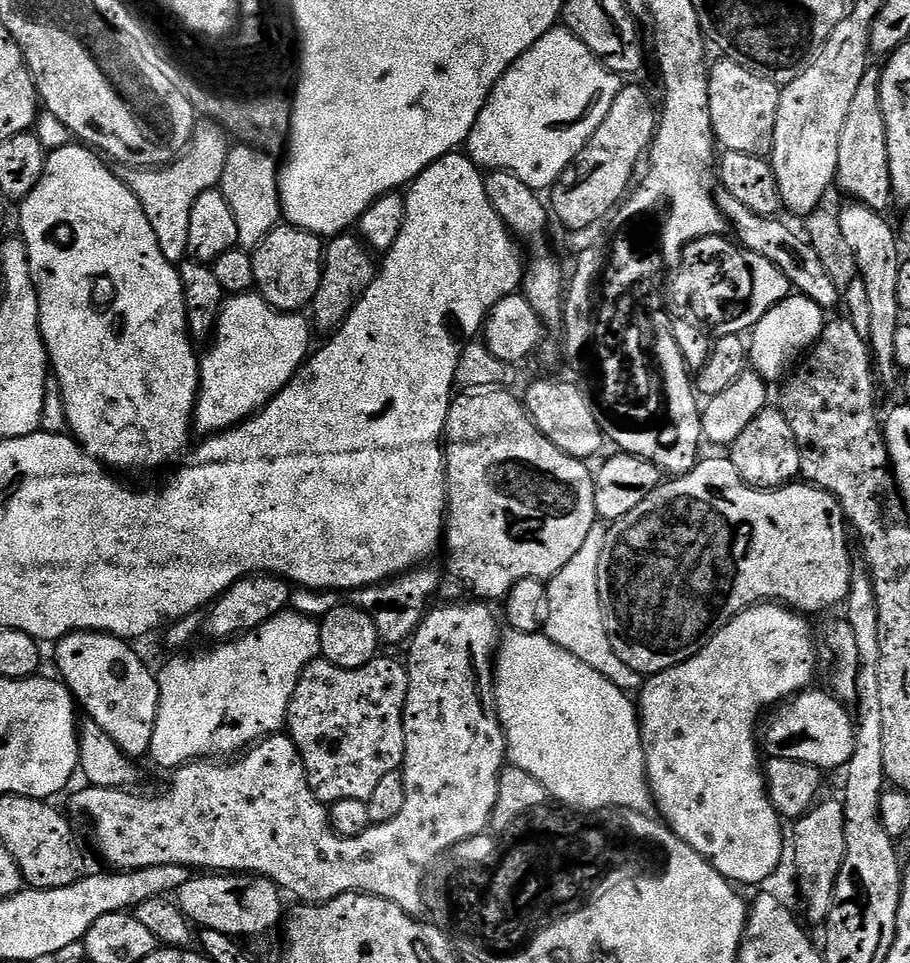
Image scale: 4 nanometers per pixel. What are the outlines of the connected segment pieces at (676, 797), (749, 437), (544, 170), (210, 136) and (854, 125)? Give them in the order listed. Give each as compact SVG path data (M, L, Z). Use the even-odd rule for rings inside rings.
M761 602L755 604L752 608L747 608L744 612L739 612L734 619L729 620L724 627L719 628L714 634L714 638L710 638L710 642L702 650L698 650L698 654L694 658L690 658L686 662L682 662L678 666L674 666L670 670L662 670L656 676L649 676L643 681L642 687L638 692L638 715L640 717L640 737L642 738L642 746L644 748L644 761L646 762L646 774L648 775L648 788L652 791L652 798L654 801L655 811L662 817L663 823L667 824L671 828L672 833L678 838L682 838L682 842L686 842L689 846L698 854L702 854L702 858L706 858L714 866L714 870L718 870L718 874L722 874L727 880L732 881L733 885L741 886L740 884L760 884L763 880L768 880L776 872L776 867L780 864L780 859L786 856L786 828L782 823L782 817L777 812L776 807L770 802L766 791L766 781L762 771L762 760L760 764L760 756L762 757L761 749L758 747L758 725L761 723L762 717L769 710L775 709L777 706L783 705L785 702L797 696L799 692L805 691L809 687L808 684L816 676L816 664L818 668L818 644L814 639L812 640L812 628L808 625L809 617L801 614L779 602Z
M769 406L761 410L738 434L738 438L730 446L730 459L745 482L754 488L783 488L793 483L800 476L800 451L794 438L794 430L790 430L790 422L780 412L779 407Z
M563 26L552 28L542 34L522 58L514 61L502 78L498 78L486 106L482 106L470 130L466 155L481 170L509 172L514 178L522 178L526 186L537 190L551 189L586 147L594 130L602 126L602 118L610 114L610 106L614 106L614 98L618 98L621 87L621 77L610 71L578 37Z
M210 119L197 121L192 139L185 149L172 163L161 168L133 169L123 171L122 179L135 194L146 212L146 218L154 229L158 244L168 261L178 264L186 256L189 242L190 210L200 193L219 185L227 154L230 149L225 131Z
M869 66L858 82L858 91L846 110L846 122L838 137L838 170L835 183L857 204L865 204L870 210L887 213L888 203L893 203L888 143L886 142L886 118L882 118L882 94L880 93L881 69Z

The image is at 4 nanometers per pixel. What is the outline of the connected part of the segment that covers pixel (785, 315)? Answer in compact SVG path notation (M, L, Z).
M793 294L778 302L750 332L750 364L756 375L766 382L783 381L789 369L816 343L825 323L825 310L806 296Z

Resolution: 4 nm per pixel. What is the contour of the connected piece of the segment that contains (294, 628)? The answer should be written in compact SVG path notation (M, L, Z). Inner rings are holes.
M285 610L280 615L270 618L262 626L258 626L252 632L247 632L245 636L235 637L227 642L217 643L212 646L209 652L204 652L201 656L192 656L189 660L172 660L164 669L159 669L158 679L160 682L160 705L158 706L158 718L154 722L154 738L148 747L148 756L160 768L175 770L181 764L187 764L193 760L210 760L213 758L232 758L237 754L260 743L266 736L275 736L285 731L288 723L288 707L292 701L294 690L298 686L298 678L302 674L304 667L320 656L320 625L313 617L302 616L299 612Z

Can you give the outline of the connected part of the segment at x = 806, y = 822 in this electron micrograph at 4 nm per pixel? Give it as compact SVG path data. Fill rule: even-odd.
M821 799L790 828L790 856L796 859L796 880L800 883L800 896L804 899L804 908L808 916L817 926L823 925L828 918L828 911L832 905L832 895L836 889L836 879L846 855L844 838L844 806L839 799Z

